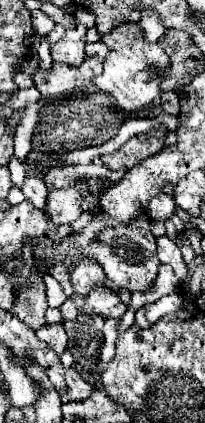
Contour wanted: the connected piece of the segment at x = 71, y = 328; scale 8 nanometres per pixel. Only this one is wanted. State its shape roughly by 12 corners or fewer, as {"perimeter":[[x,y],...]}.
{"perimeter":[[104,319],[64,321],[68,349],[82,369],[100,361]]}

